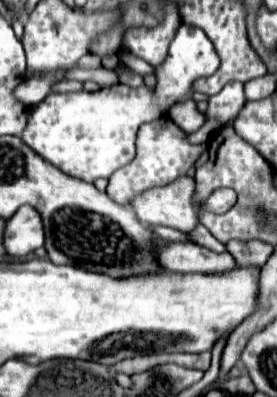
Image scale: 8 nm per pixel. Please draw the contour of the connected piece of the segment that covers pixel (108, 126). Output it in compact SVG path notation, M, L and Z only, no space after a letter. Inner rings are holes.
M180 24L174 40L170 42L168 58L156 68L158 84L154 94L146 86L132 90L124 84L96 92L80 90L70 94L48 94L30 110L20 138L40 158L72 178L80 178L84 182L110 178L118 168L132 162L134 140L140 124L152 122L156 116L166 114L174 102L186 100L190 96L192 82L214 74L218 62L218 54L214 52L208 36L196 26Z

